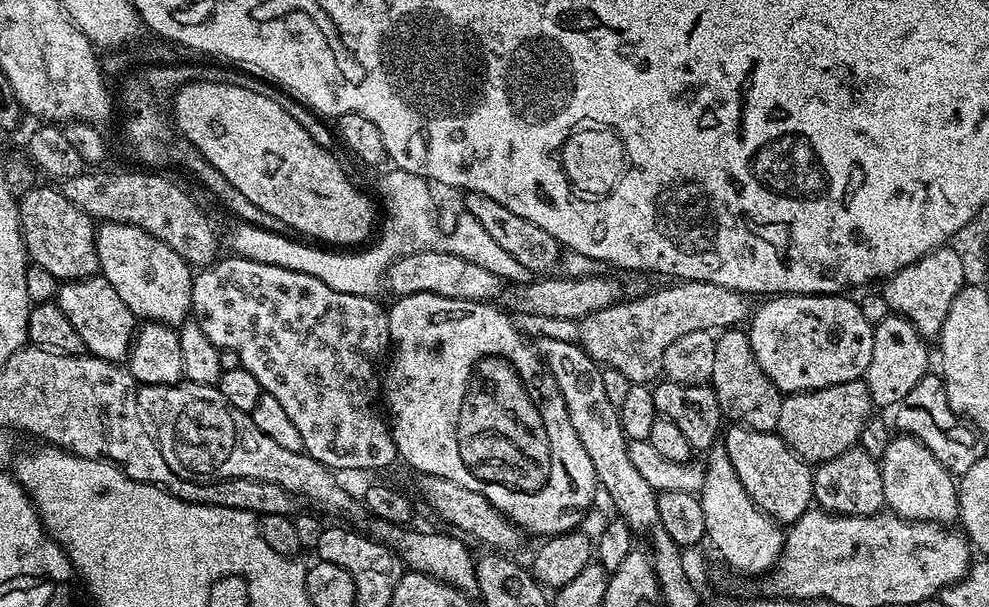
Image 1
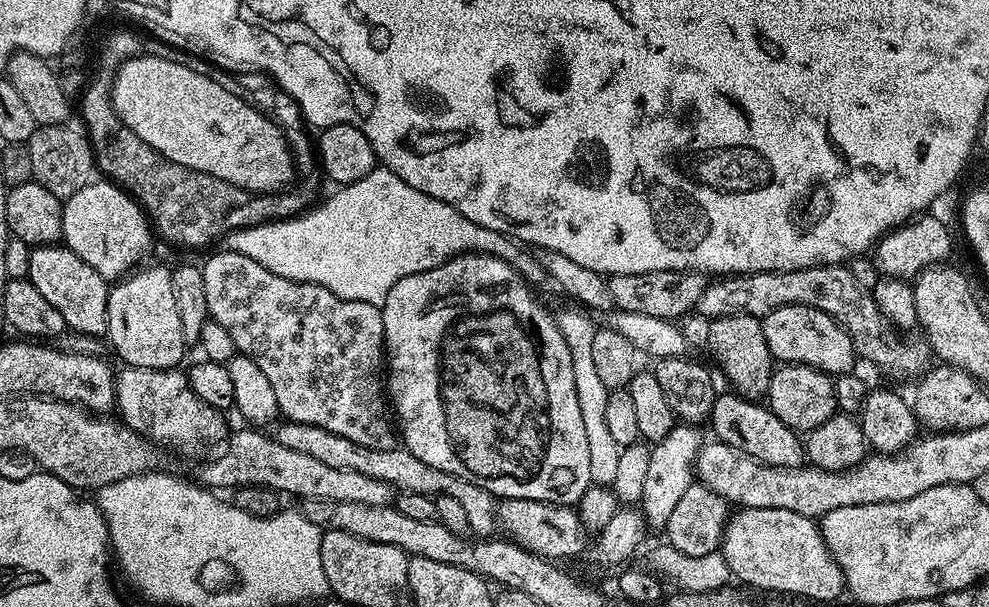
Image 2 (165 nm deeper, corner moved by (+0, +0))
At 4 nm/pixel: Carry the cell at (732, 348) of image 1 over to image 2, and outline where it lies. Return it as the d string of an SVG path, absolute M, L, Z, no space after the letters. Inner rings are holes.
M718 316L712 320L707 347L716 351L716 360L724 370L737 396L759 401L767 397L774 361L770 346L766 346L764 325L759 316Z

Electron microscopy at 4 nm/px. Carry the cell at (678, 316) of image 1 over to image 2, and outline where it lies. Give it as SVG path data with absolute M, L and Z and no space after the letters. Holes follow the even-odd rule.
M823 264L806 270L786 270L785 272L745 272L715 279L709 283L695 311L699 315L715 318L718 316L769 316L782 306L814 306L830 318L837 320L847 330L861 361L869 360L876 368L881 368L898 380L912 380L928 372L934 357L927 339L919 338L913 344L904 344L899 331L882 314L874 302L871 291L858 286L858 281L848 266Z

